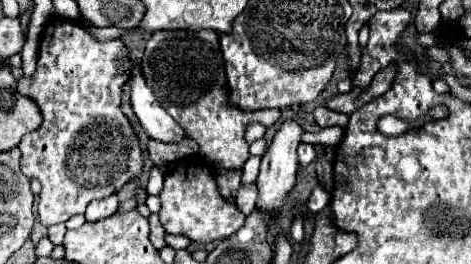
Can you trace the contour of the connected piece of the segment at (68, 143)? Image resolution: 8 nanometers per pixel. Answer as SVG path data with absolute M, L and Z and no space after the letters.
M52 17L42 33L38 67L34 75L30 79L22 77L18 81L18 91L26 97L32 97L44 117L42 125L34 133L26 135L18 145L22 151L20 163L24 175L30 179L36 177L42 183L42 191L38 195L38 215L44 227L66 223L72 215L84 213L90 201L116 193L142 171L142 151L138 137L126 115L120 111L120 95L124 91L124 83L128 81L126 55L128 49L122 39L100 43L92 39L80 23Z

